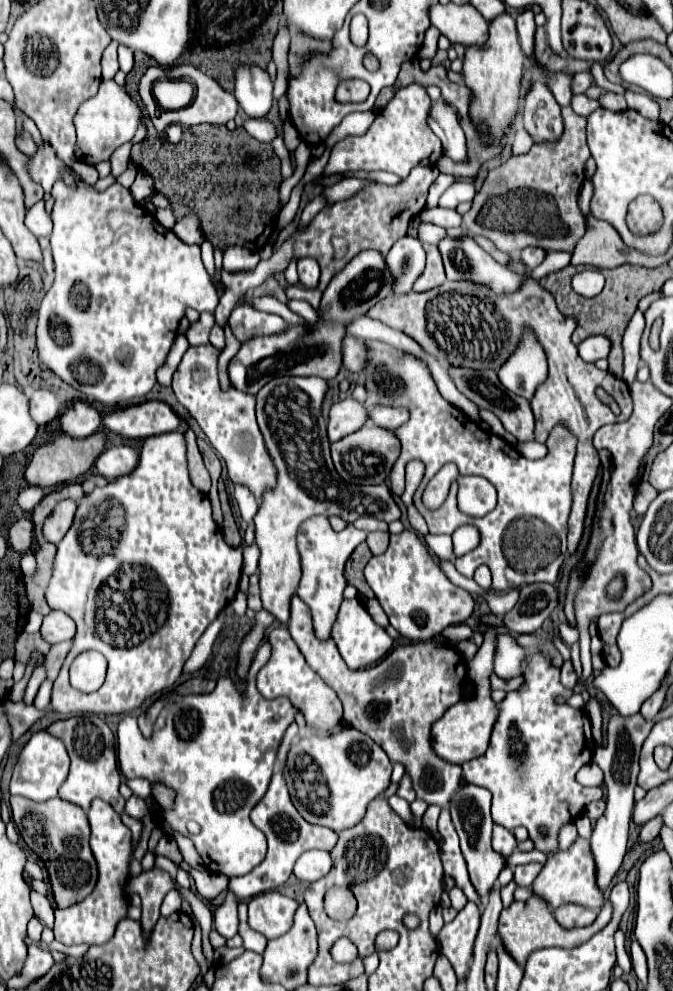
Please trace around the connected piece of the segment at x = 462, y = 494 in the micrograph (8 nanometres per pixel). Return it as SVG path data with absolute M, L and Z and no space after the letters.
M464 476L458 480L458 506L466 514L484 516L496 506L496 488L482 476Z

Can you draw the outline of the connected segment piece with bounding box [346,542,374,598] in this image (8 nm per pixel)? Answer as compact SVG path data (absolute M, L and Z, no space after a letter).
M362 542L362 544L352 552L352 556L350 556L348 562L346 562L346 578L348 578L348 584L352 584L352 586L358 590L358 594L364 594L366 598L374 598L374 592L366 586L364 574L362 574L364 566L368 564L370 558L372 558L372 552L368 550L368 544Z

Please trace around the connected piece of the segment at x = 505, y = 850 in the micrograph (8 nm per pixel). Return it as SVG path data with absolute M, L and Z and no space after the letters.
M494 824L494 834L492 834L492 848L504 856L510 856L516 848L516 838L510 830L506 830L504 826Z

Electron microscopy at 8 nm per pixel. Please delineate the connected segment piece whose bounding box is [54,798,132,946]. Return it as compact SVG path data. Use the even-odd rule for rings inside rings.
M100 798L92 800L92 806L88 810L88 822L92 830L90 848L98 862L100 876L98 876L98 884L94 892L88 898L84 898L82 902L76 902L76 906L56 910L54 934L56 934L56 940L66 946L82 944L82 942L90 946L108 942L108 938L112 936L112 930L116 928L116 922L120 922L120 918L126 918L126 908L128 908L128 900L122 888L128 878L128 862L132 858L132 834L122 824L120 814L114 812L114 808Z

